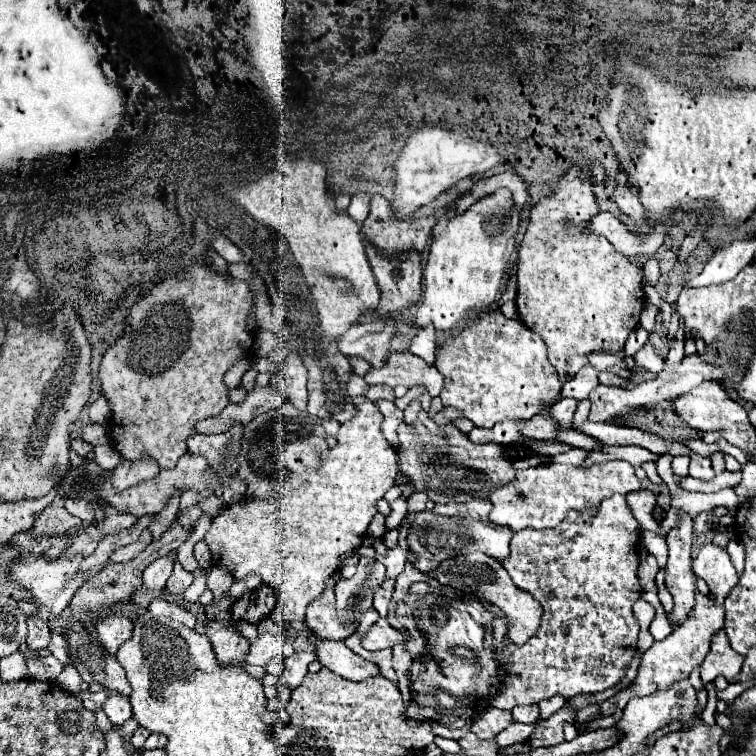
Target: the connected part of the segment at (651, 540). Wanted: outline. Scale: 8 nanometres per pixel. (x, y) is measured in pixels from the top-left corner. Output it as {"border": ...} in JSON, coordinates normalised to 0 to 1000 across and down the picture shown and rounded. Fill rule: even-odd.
{"border":[[[848,701],[848,706],[849,716],[847,713],[847,718],[869,739],[872,751],[878,750],[884,739],[884,726],[880,710],[858,701]]]}

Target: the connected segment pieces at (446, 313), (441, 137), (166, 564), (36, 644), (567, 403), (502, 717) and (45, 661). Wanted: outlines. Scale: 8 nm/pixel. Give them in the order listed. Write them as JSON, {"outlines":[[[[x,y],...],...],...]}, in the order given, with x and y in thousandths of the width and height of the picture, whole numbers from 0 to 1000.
{"outlines":[[[[661,249],[627,267],[611,283],[595,288],[590,302],[574,312],[548,431],[563,431],[571,426],[579,439],[593,439],[653,405],[664,368],[683,336],[680,315],[688,296],[688,280],[677,272],[677,254]]],[[[561,167],[537,183],[534,196],[519,214],[521,222],[521,262],[516,265],[519,280],[524,291],[540,291],[545,283],[569,270],[585,254],[598,249],[611,235],[640,230],[661,214],[659,198],[648,188],[638,188],[630,183],[608,180],[603,175],[587,172],[582,167]]],[[[212,735],[204,743],[198,743],[190,754],[190,775],[196,780],[212,783],[220,775],[220,767],[225,765],[230,751],[230,741],[225,735]]],[[[37,815],[37,844],[34,852],[40,860],[56,860],[63,854],[66,849],[66,833],[63,825],[58,820],[53,820],[50,815]]],[[[746,526],[746,529],[741,529],[738,534],[733,534],[728,545],[735,550],[735,556],[738,556],[743,563],[751,563],[754,556],[757,556],[757,548],[762,545],[762,537],[765,537],[765,529],[759,529],[759,526]]],[[[646,937],[640,939],[624,958],[624,968],[632,976],[656,976],[656,971],[661,971],[672,958],[677,958],[677,947],[669,939],[659,939],[659,937]]],[[[69,865],[61,868],[61,870],[42,870],[42,873],[34,873],[34,881],[37,881],[37,892],[42,899],[53,899],[53,902],[71,902],[74,894],[82,889],[85,878],[77,876]]]]}

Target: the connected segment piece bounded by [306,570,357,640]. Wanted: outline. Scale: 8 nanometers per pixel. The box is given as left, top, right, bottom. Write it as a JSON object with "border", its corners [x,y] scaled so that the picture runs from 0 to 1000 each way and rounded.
{"border":[[[444,754],[431,770],[429,783],[415,791],[407,804],[405,804],[405,825],[421,844],[434,844],[434,847],[458,847],[472,835],[467,827],[456,827],[447,817],[444,810],[444,794],[442,794],[442,775],[444,770],[452,767],[452,757]]]}

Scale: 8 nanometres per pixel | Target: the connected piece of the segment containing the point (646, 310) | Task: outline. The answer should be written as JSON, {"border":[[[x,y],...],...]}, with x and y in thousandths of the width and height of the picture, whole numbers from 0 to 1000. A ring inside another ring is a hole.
{"border":[[[854,402],[847,415],[847,431],[857,439],[865,439],[870,407],[862,402]]]}

